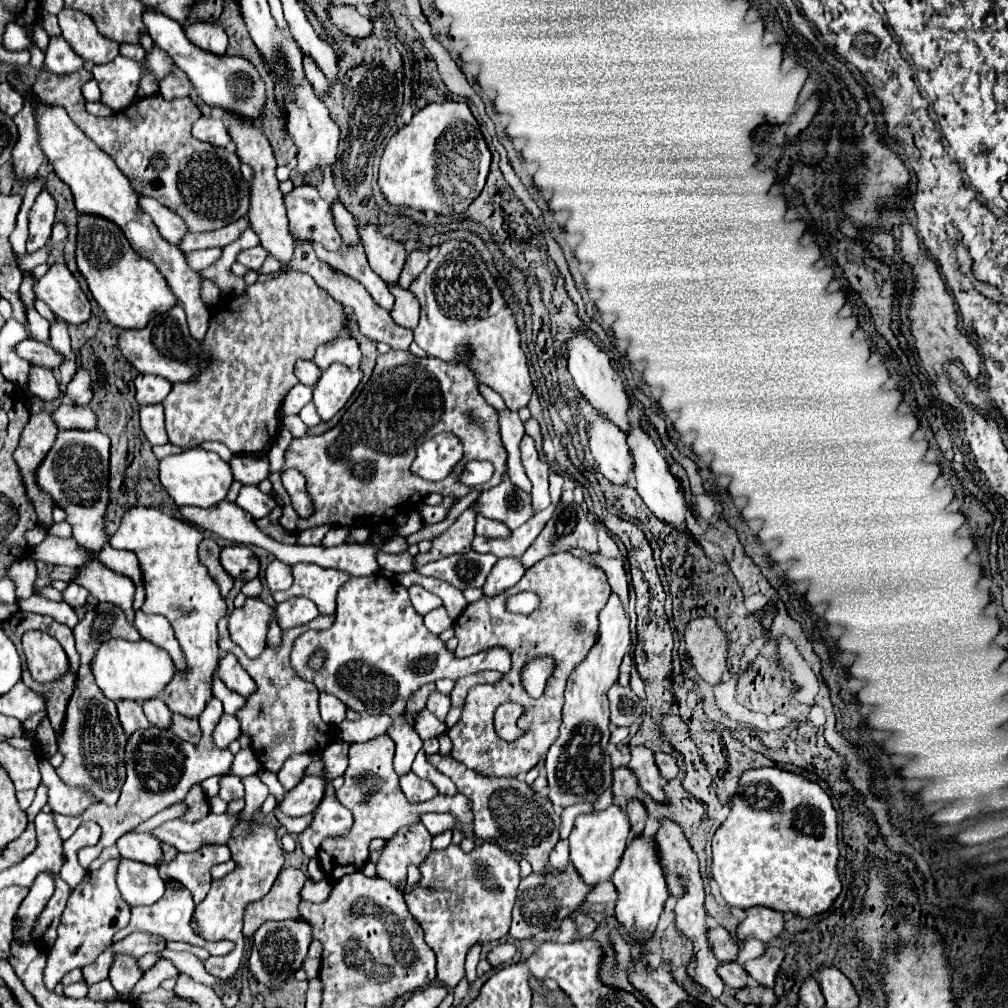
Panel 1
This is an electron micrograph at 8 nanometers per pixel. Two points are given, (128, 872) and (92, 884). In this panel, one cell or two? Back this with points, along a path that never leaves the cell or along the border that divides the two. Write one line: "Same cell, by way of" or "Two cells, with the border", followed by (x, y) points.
Two cells, with the border (121, 858), (116, 874), (118, 890), (122, 894), (123, 899), (133, 907)

